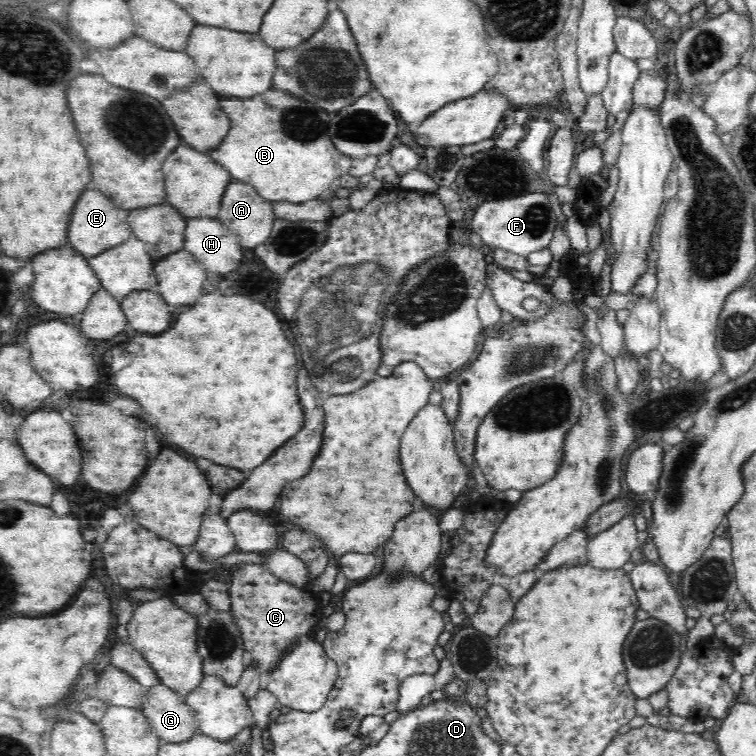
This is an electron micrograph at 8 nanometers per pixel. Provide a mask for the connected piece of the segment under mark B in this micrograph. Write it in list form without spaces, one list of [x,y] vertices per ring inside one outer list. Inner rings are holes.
[[[268,90],[254,98],[228,98],[220,100],[222,110],[228,114],[232,126],[224,142],[210,151],[210,156],[218,164],[222,164],[231,178],[248,183],[257,193],[270,202],[287,202],[300,204],[308,200],[322,198],[337,183],[342,172],[339,160],[342,153],[335,147],[329,137],[327,128],[330,116],[310,101],[300,100],[296,96],[276,90]]]

